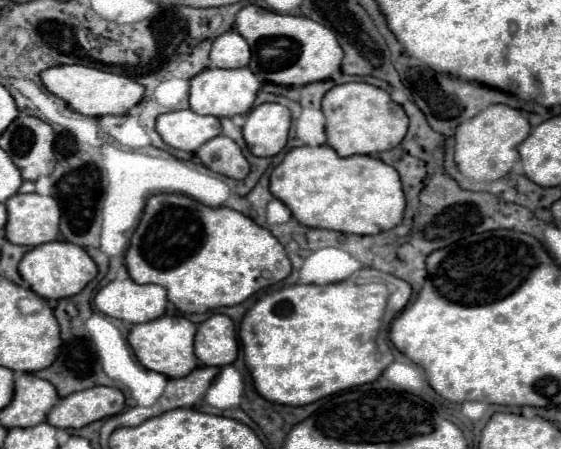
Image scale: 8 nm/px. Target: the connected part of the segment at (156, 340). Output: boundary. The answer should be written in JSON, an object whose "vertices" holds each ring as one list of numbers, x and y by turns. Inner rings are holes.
{"vertices":[[164,315,160,319,134,325,128,333,128,343,134,349,134,355,138,357,138,361,146,369,162,373,166,377,184,377,198,367,198,359,194,355,194,345,192,345,194,333,196,333,196,325,186,317]]}

